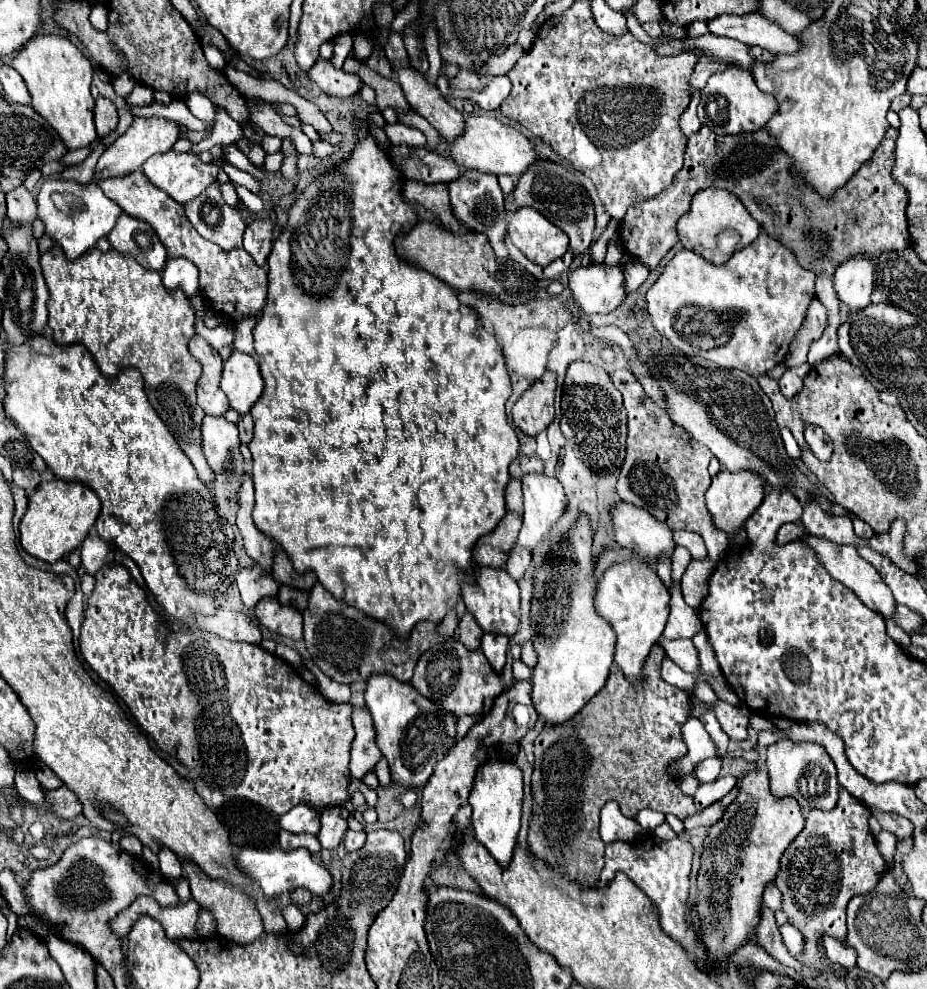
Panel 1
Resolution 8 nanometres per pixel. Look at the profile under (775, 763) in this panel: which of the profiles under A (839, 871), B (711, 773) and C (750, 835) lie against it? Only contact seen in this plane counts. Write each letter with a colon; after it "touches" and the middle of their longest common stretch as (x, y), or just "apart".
A: touches (831, 808)
B: apart
C: touches (778, 797)

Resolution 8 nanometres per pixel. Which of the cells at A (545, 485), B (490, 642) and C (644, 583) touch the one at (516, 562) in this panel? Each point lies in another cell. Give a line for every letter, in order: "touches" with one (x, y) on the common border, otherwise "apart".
A: touches (523, 547)
B: apart
C: apart

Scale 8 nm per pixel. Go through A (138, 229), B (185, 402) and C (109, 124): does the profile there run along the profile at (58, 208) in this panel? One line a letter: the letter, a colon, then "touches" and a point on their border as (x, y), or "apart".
A: touches (114, 225)
B: touches (71, 259)
C: apart

